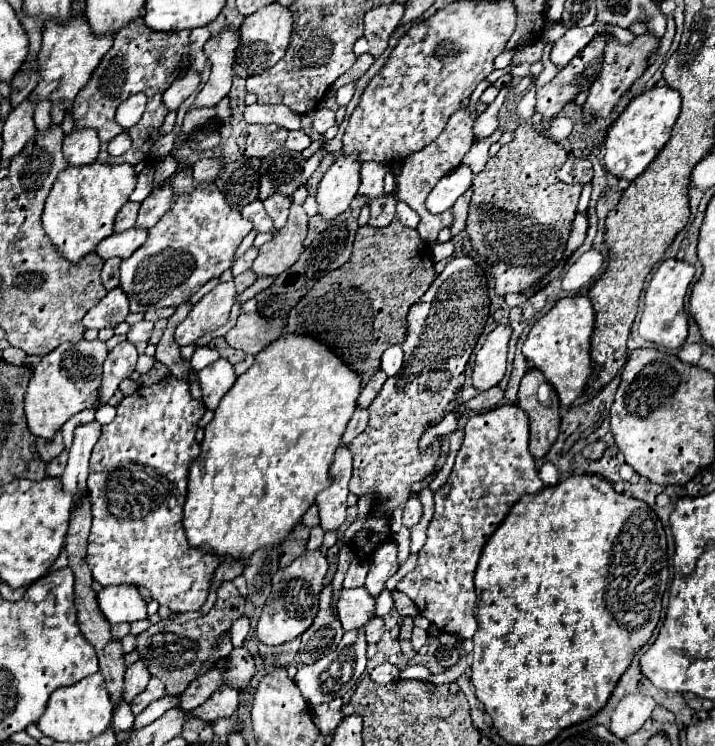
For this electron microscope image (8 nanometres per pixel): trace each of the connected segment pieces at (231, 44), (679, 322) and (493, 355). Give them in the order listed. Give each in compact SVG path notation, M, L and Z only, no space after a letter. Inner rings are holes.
M225 29L221 35L213 35L205 47L203 53L211 61L211 77L205 83L205 87L199 91L193 105L197 107L215 107L223 97L229 95L231 79L233 79L233 57L239 43L239 31Z
M667 259L659 265L649 287L645 291L645 307L639 321L639 335L665 349L679 349L687 339L687 315L685 315L685 293L695 275L695 267L687 261Z
M499 325L487 335L487 341L475 355L475 367L473 367L473 387L477 391L487 391L495 387L507 367L507 343L511 339L511 327Z

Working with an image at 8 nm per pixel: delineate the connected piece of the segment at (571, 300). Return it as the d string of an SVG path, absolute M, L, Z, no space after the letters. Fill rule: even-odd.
M585 295L563 297L559 299L551 311L547 311L541 319L537 319L523 343L523 357L539 369L547 381L555 387L561 407L569 407L587 387L587 379L593 373L593 363L589 357L589 339L593 331L595 315L593 303Z

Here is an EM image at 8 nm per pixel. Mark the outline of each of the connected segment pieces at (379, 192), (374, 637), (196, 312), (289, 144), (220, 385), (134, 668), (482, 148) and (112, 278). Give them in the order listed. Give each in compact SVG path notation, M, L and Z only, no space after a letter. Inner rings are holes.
M363 163L361 167L361 187L359 193L369 197L369 199L377 199L387 195L383 189L383 177L389 171L387 163L379 165L379 163Z
M373 617L367 625L365 625L365 637L369 643L379 643L379 639L383 637L385 633L385 625L383 625L383 619L381 617Z
M233 281L219 283L215 289L211 289L197 305L193 305L189 315L177 325L175 343L195 345L197 339L201 339L203 335L223 327L229 319L235 295L237 291Z
M289 131L289 137L285 141L285 147L291 151L303 151L311 145L311 139L303 131Z
M217 359L215 363L207 365L197 373L199 387L203 391L203 403L207 409L215 409L221 397L233 387L235 383L235 373L233 365L227 359Z
M141 661L129 665L125 673L125 701L129 703L137 693L141 693L147 687L149 679L151 675L147 673L147 667Z
M498 129L491 137L487 137L487 139L477 139L477 141L473 143L473 147L469 149L469 153L467 153L465 159L463 159L463 163L471 167L473 175L477 175L477 173L481 173L481 171L485 169L485 165L487 165L487 161L489 161L489 148L495 141L499 141L499 137L501 137L503 133L504 130Z
M113 257L113 259L105 261L105 267L101 271L101 283L105 285L107 291L119 287L119 263L121 263L119 257Z

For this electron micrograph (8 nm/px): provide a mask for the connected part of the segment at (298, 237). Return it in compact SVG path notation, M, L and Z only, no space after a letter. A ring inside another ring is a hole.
M293 203L287 225L277 231L275 239L259 249L257 259L253 261L253 273L261 277L277 277L287 271L299 255L303 253L303 239L307 235L307 213L301 205Z

